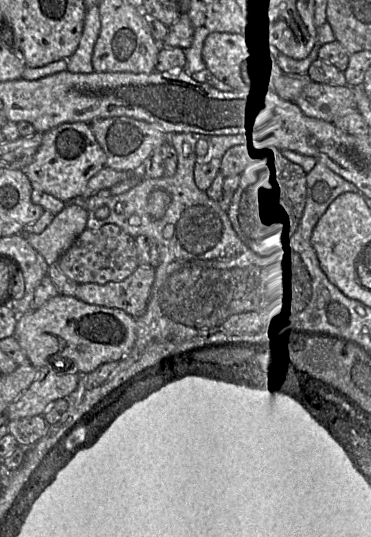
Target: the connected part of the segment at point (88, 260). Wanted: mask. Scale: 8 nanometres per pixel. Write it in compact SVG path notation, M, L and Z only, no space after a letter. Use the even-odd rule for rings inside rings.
M105 224L94 230L85 229L56 265L63 274L78 284L121 281L131 275L139 265L136 240L115 224Z

